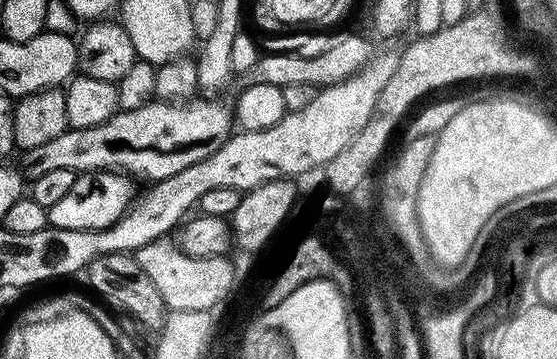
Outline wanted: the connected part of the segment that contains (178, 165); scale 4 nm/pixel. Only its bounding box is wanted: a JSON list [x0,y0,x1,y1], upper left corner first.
[22,96,234,183]

